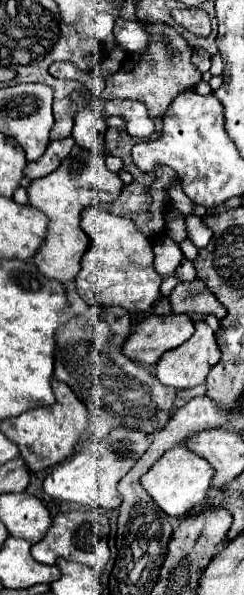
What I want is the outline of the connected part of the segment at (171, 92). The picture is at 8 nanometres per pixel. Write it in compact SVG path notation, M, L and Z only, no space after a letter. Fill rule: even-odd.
M155 22L145 26L149 32L149 44L145 48L145 52L139 54L127 54L123 60L123 68L113 74L107 76L105 82L105 92L103 92L103 100L111 100L111 96L117 96L119 100L139 100L147 106L149 118L155 122L157 130L161 126L161 116L165 112L165 108L173 102L173 98L183 92L183 90L191 90L199 80L201 80L201 72L193 66L191 62L191 54L193 48L179 36L171 36L169 32L173 32L173 28L169 28L167 24ZM151 36L159 36L159 40L151 40ZM161 38L169 40L169 46L163 44ZM169 50L179 50L179 56L169 56Z

